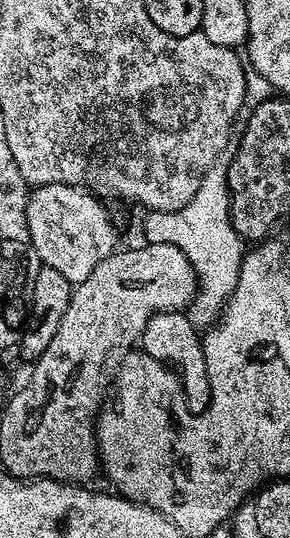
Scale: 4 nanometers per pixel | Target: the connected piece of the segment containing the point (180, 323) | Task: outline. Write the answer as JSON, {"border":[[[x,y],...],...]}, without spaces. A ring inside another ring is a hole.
{"border":[[[158,311],[145,325],[141,336],[141,350],[143,354],[167,364],[177,372],[183,401],[191,414],[200,415],[211,404],[209,373],[205,365],[203,340],[186,313],[183,311]]]}

